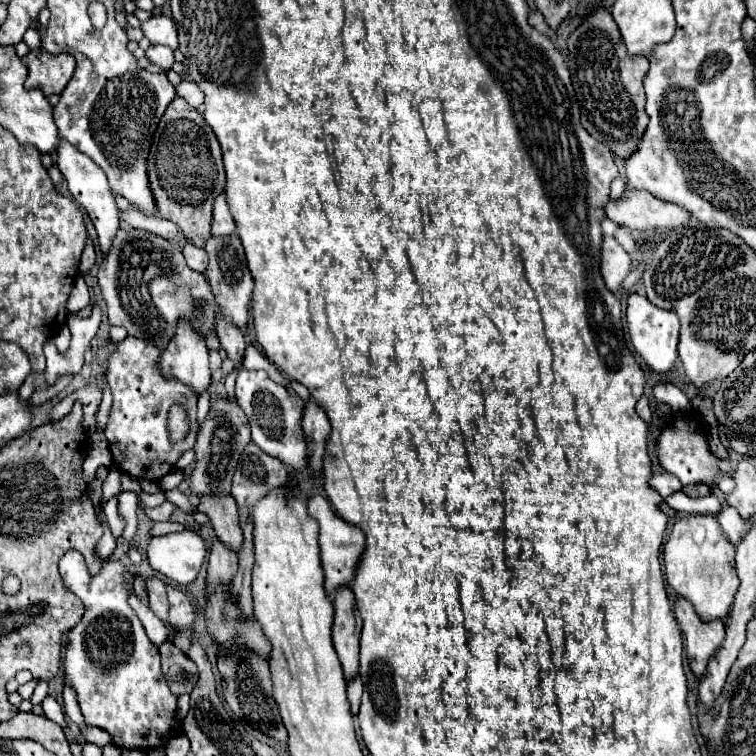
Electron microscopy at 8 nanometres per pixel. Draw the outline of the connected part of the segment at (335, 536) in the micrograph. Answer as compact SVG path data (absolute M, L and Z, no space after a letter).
M315 495L307 501L307 513L309 517L313 517L317 523L319 523L319 549L321 549L321 567L323 567L323 573L325 573L325 589L327 593L335 591L337 587L341 585L349 585L353 581L353 569L359 561L359 555L363 553L365 549L365 537L363 533L343 521L329 505L329 501L321 495Z

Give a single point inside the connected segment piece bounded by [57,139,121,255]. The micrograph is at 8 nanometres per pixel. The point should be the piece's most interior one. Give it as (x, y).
(87, 182)

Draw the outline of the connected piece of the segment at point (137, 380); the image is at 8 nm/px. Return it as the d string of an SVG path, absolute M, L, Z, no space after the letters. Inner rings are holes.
M127 335L121 341L119 349L109 357L107 365L107 383L113 393L113 407L105 429L109 451L117 467L137 479L149 481L159 481L163 475L171 473L175 469L177 459L187 449L193 449L197 437L197 397L191 397L191 393L187 393L187 389L183 389L183 385L179 385L177 381L163 381L163 377L159 377L159 373L151 369L159 353L161 349L147 345L147 341ZM173 405L183 407L189 419L189 433L177 443L171 441L171 433L167 427L169 409Z

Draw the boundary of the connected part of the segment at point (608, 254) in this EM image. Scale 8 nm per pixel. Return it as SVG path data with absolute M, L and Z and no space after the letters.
M603 237L603 249L601 249L601 273L605 279L605 285L617 295L621 289L621 283L631 271L631 257L629 253L615 241L615 237Z

